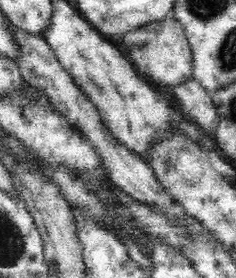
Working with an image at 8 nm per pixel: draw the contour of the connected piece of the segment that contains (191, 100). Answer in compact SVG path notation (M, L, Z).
M187 79L171 87L174 102L179 102L180 110L204 128L213 131L218 120L218 112L213 104L212 94L207 93L195 79Z

